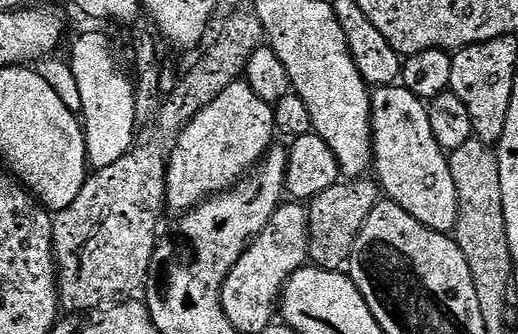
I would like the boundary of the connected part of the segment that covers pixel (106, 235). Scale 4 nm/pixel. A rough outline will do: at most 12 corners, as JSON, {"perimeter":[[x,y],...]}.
{"perimeter":[[136,144],[54,214],[60,302],[132,300],[169,145]]}

